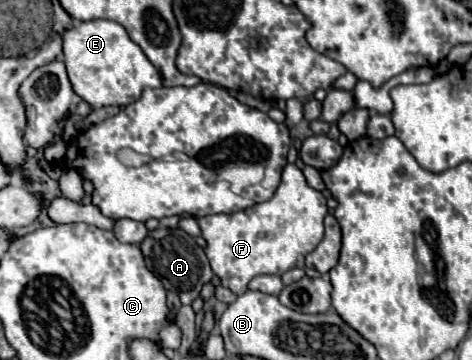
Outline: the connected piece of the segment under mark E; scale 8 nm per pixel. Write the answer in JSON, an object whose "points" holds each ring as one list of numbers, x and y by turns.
{"points":[[110,19,74,21,74,27,64,31,64,63,74,91,92,107,130,105,138,101,146,87,162,87,162,77,148,61,144,51,128,37,126,29]]}

